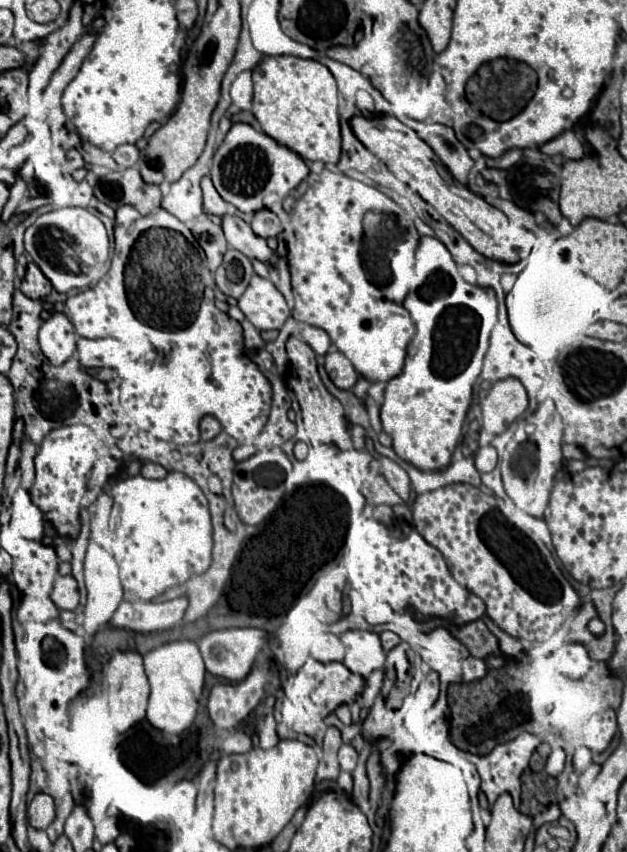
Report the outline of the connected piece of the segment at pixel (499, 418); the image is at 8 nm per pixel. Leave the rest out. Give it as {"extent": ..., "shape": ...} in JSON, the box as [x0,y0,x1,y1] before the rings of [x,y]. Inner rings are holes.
{"extent":[481,377,529,435],"shape":[[[515,377],[497,381],[481,403],[483,429],[491,435],[503,433],[529,407],[529,397],[523,383]]]}

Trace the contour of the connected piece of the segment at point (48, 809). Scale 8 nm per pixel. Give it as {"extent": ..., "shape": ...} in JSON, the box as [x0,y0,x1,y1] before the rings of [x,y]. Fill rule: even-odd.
{"extent":[27,793,55,829],"shape":[[[37,793],[27,807],[29,825],[35,829],[47,829],[55,819],[55,799],[47,793]]]}

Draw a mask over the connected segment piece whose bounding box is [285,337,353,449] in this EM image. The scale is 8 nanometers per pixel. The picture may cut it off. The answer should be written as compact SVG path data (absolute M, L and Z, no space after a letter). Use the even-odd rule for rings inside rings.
M293 337L287 343L287 357L289 357L289 367L287 367L285 385L287 385L287 389L291 389L297 395L309 439L319 441L319 443L335 443L335 445L339 445L339 449L349 449L353 443L351 443L351 435L347 429L343 405L325 389L325 385L317 373L317 361L315 361L313 349L307 343L303 343L301 339Z

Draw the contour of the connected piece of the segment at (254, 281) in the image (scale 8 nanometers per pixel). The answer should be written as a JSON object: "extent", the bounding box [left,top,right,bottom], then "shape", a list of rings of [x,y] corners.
{"extent":[239,273,291,329],"shape":[[[257,273],[251,277],[249,287],[239,297],[239,309],[257,329],[281,329],[291,315],[281,291]]]}

